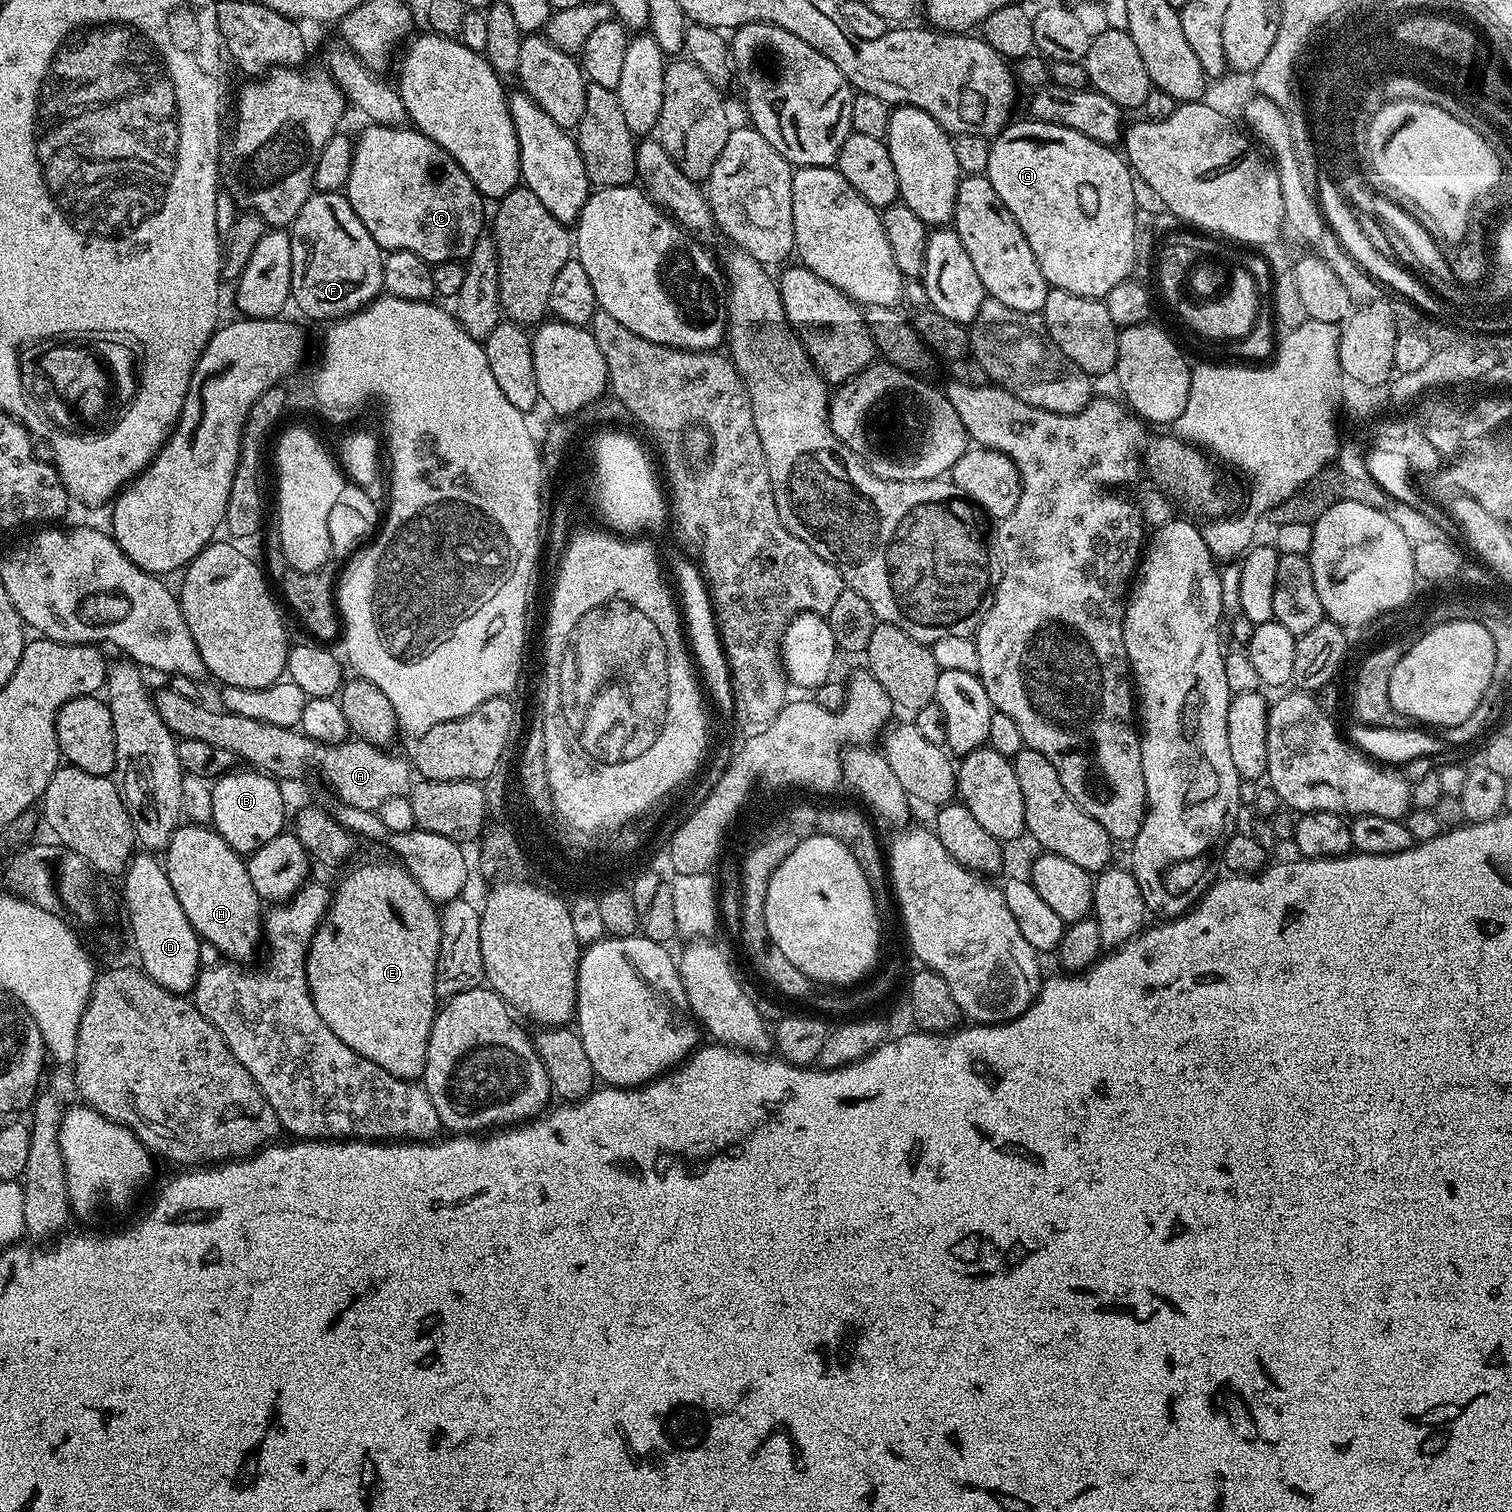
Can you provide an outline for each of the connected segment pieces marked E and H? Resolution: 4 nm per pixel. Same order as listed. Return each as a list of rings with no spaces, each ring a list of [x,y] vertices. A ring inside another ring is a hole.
[[[387,859],[360,864],[357,868],[350,869],[341,878],[340,885],[334,888],[328,901],[328,913],[324,915],[323,922],[317,926],[316,933],[310,942],[304,969],[308,979],[308,989],[314,1002],[314,1010],[318,1010],[318,1018],[322,1018],[322,1022],[326,1022],[326,1026],[330,1026],[330,1030],[336,1037],[346,1046],[350,1046],[350,1050],[354,1050],[358,1055],[365,1056],[367,1060],[374,1062],[374,1066],[382,1066],[382,1070],[394,1074],[396,1078],[416,1082],[424,1075],[428,1039],[438,1011],[436,963],[440,953],[440,912],[432,905],[433,897],[424,893],[422,886],[418,886],[418,882],[414,882],[414,878],[406,871],[404,865],[395,859]]]
[[[184,822],[173,833],[163,853],[162,863],[170,878],[170,886],[174,886],[174,894],[178,902],[182,902],[182,910],[186,910],[186,918],[190,918],[190,926],[201,941],[205,945],[213,944],[224,955],[221,957],[229,961],[251,961],[248,959],[255,954],[256,947],[262,944],[262,901],[250,882],[245,857],[235,852],[215,828]]]

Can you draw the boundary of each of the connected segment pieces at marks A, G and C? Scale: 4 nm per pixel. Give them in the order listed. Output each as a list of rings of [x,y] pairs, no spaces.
[[[171,686],[155,693],[157,714],[176,738],[210,742],[222,746],[241,761],[249,760],[251,767],[263,770],[274,778],[303,777],[307,768],[317,768],[320,776],[332,787],[341,805],[359,810],[377,811],[386,798],[407,796],[414,783],[414,768],[400,756],[365,740],[349,738],[340,744],[320,744],[296,728],[272,726],[254,718],[242,718],[233,712],[203,708],[191,696],[178,694]]]
[[[1031,118],[1018,120],[1009,123],[1008,127],[1001,130],[999,136],[991,141],[992,149],[986,173],[987,178],[994,186],[998,198],[1002,198],[1006,210],[1010,210],[1013,220],[1018,222],[1022,234],[1026,234],[1026,242],[1030,242],[1030,250],[1034,250],[1034,258],[1038,258],[1038,266],[1049,286],[1058,290],[1070,290],[1070,294],[1078,294],[1091,300],[1099,300],[1107,292],[1114,290],[1114,286],[1118,286],[1118,282],[1129,279],[1134,272],[1134,254],[1136,253],[1134,250],[1134,230],[1136,229],[1136,213],[1138,211],[1136,188],[1132,185],[1134,173],[1128,167],[1125,157],[1115,147],[1094,142],[1090,138],[1086,138],[1086,134],[1078,134],[1078,130],[1070,130],[1066,126],[1054,126]]]
[[[369,123],[368,129],[356,136],[353,150],[353,166],[350,170],[346,195],[354,214],[362,218],[362,226],[370,230],[370,238],[382,250],[397,252],[410,250],[418,258],[435,266],[447,260],[463,261],[474,250],[478,238],[485,231],[485,197],[470,182],[466,170],[458,166],[454,158],[442,146],[438,146],[428,136],[416,131],[415,127],[391,128],[388,125]]]

